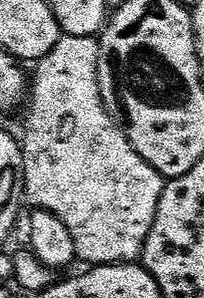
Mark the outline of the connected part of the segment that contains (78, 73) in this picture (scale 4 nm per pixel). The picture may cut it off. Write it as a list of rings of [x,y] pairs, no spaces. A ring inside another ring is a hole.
[[[62,36],[57,43],[57,47],[53,47],[53,51],[49,51],[49,55],[45,55],[43,60],[38,62],[34,66],[33,69],[33,86],[29,91],[29,101],[30,104],[35,104],[35,106],[31,109],[31,118],[27,121],[27,134],[24,137],[21,137],[21,148],[23,150],[23,184],[25,186],[26,196],[31,196],[31,201],[35,204],[35,207],[38,207],[44,213],[51,213],[55,217],[61,218],[61,220],[65,223],[65,227],[69,232],[73,235],[73,239],[75,240],[75,256],[78,258],[80,262],[88,261],[87,265],[91,267],[96,267],[98,265],[117,265],[120,263],[131,263],[136,259],[142,258],[143,256],[143,248],[145,247],[145,243],[147,242],[147,236],[149,235],[149,231],[153,227],[153,223],[155,222],[155,216],[157,215],[157,211],[159,210],[159,200],[161,199],[161,195],[163,194],[163,187],[165,184],[165,178],[163,174],[158,173],[150,163],[142,157],[142,155],[135,150],[135,146],[132,145],[130,136],[125,132],[122,133],[121,130],[115,126],[115,121],[111,118],[111,113],[107,110],[107,105],[103,102],[103,93],[99,90],[99,45],[98,40],[95,37],[69,37]]]

